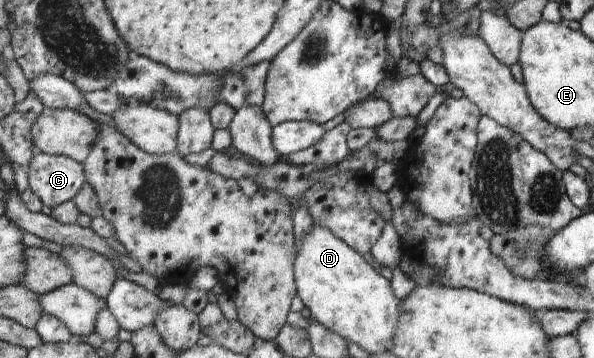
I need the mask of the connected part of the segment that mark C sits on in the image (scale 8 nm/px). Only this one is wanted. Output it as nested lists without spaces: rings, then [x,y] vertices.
[[[37,151],[30,180],[33,190],[52,209],[72,201],[88,182],[86,168],[67,155]]]

